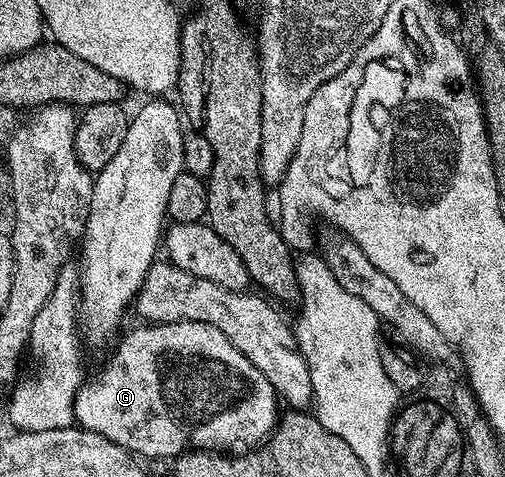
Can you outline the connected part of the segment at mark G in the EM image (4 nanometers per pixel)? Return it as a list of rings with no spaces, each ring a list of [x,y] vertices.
[[[186,319],[181,320],[180,323],[158,323],[156,325],[140,326],[135,328],[134,331],[127,332],[125,336],[122,334],[116,340],[116,343],[118,342],[117,348],[110,353],[109,360],[106,361],[105,368],[98,373],[97,379],[91,380],[90,383],[89,380],[82,382],[80,389],[77,390],[73,417],[80,426],[87,431],[99,433],[107,441],[119,445],[123,450],[132,453],[134,456],[142,457],[141,455],[146,455],[149,459],[170,458],[169,460],[172,460],[174,457],[184,455],[186,451],[194,449],[229,449],[225,447],[249,449],[262,441],[268,440],[279,423],[279,410],[277,411],[279,396],[277,390],[273,388],[271,381],[267,381],[267,377],[263,377],[263,373],[259,373],[259,369],[255,369],[255,365],[251,365],[251,361],[247,361],[247,357],[243,357],[243,353],[239,353],[239,349],[230,339],[223,337],[223,333],[219,333],[219,329],[215,329],[206,323],[196,323]]]

